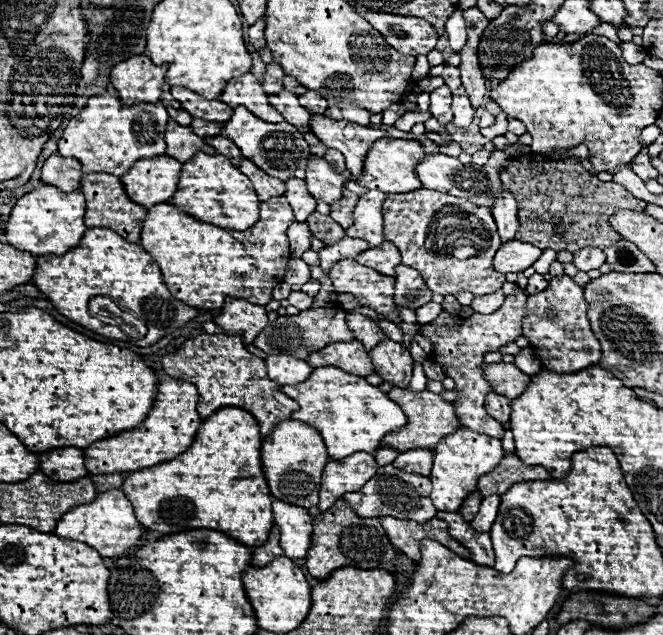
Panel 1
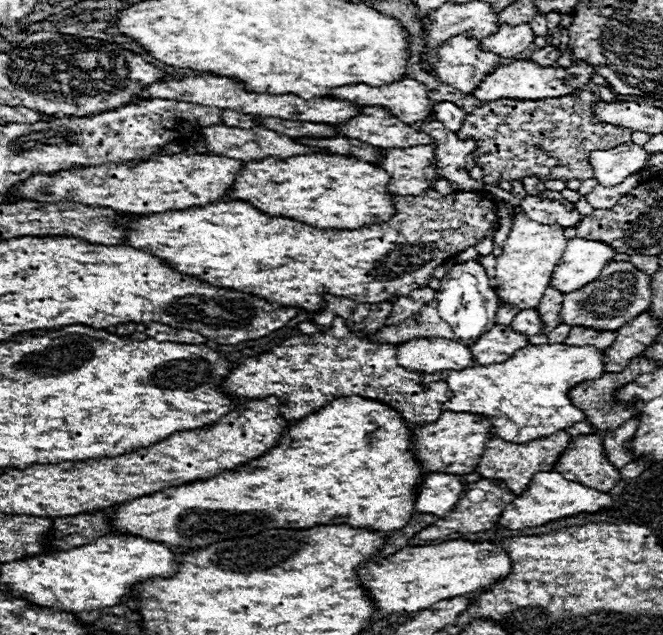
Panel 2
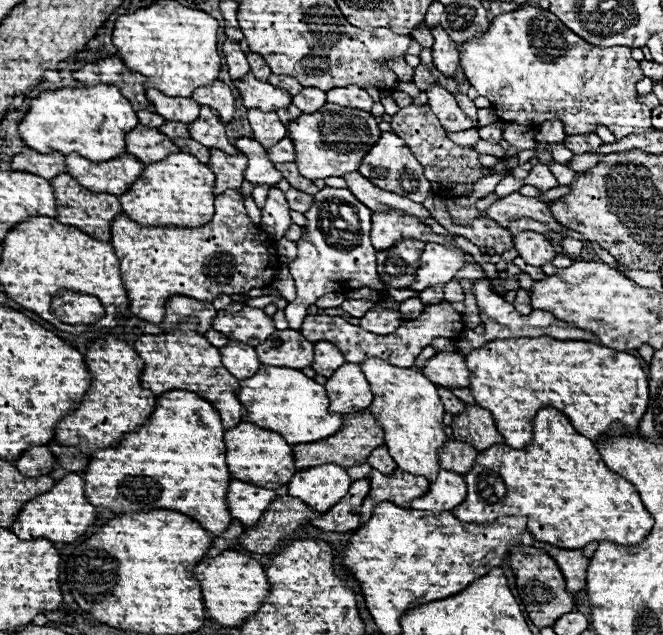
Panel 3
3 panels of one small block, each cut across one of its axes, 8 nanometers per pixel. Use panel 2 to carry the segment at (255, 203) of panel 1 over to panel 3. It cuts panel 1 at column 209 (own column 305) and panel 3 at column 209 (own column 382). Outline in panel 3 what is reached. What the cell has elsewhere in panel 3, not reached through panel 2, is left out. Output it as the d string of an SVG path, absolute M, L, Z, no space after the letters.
M172 154L160 162L146 164L136 182L130 186L128 194L118 200L128 218L142 226L182 226L196 228L208 224L214 216L214 174L206 164L192 158L192 154Z

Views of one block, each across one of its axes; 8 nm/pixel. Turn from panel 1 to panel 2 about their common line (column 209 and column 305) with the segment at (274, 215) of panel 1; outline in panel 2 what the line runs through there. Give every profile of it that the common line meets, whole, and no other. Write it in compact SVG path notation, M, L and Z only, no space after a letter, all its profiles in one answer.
M428 190L420 196L398 196L396 210L398 214L390 218L390 222L362 226L356 230L322 230L298 220L262 214L252 204L246 204L242 200L220 200L204 206L194 206L190 210L138 216L132 222L126 244L148 250L174 266L174 270L192 274L212 286L250 292L274 304L310 310L310 306L298 306L298 302L302 304L310 294L334 294L362 304L378 304L390 296L402 296L410 294L416 288L424 288L430 280L422 278L428 278L432 274L432 268L444 264L450 256L464 252L468 246L478 244L482 238L486 238L498 220L498 206L486 192L454 192L442 196L440 192Z

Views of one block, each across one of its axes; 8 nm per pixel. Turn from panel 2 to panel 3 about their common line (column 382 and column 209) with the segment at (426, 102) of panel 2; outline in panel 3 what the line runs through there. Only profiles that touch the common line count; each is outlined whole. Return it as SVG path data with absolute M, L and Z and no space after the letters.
M216 80L212 86L204 86L204 88L196 88L190 96L192 100L196 100L198 104L202 106L210 106L212 108L212 114L220 120L220 122L230 122L232 116L234 116L234 96L232 96L232 90Z

